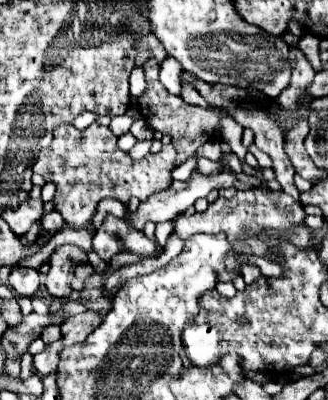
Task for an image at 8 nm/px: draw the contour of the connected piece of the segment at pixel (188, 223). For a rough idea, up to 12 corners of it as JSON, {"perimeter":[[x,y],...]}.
{"perimeter":[[237,191],[207,211],[173,219],[173,233],[226,233],[305,225],[285,192]]}

